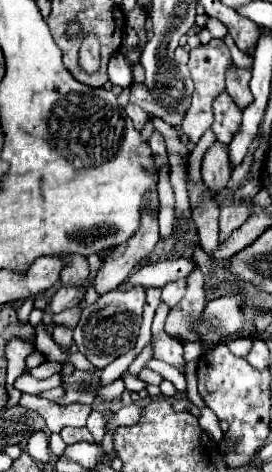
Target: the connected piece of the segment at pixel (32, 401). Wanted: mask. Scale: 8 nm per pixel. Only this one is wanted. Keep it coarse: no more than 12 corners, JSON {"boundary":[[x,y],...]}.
{"boundary":[[23,394],[19,406],[43,416],[49,432],[85,426],[89,404],[57,406],[35,394]]}

